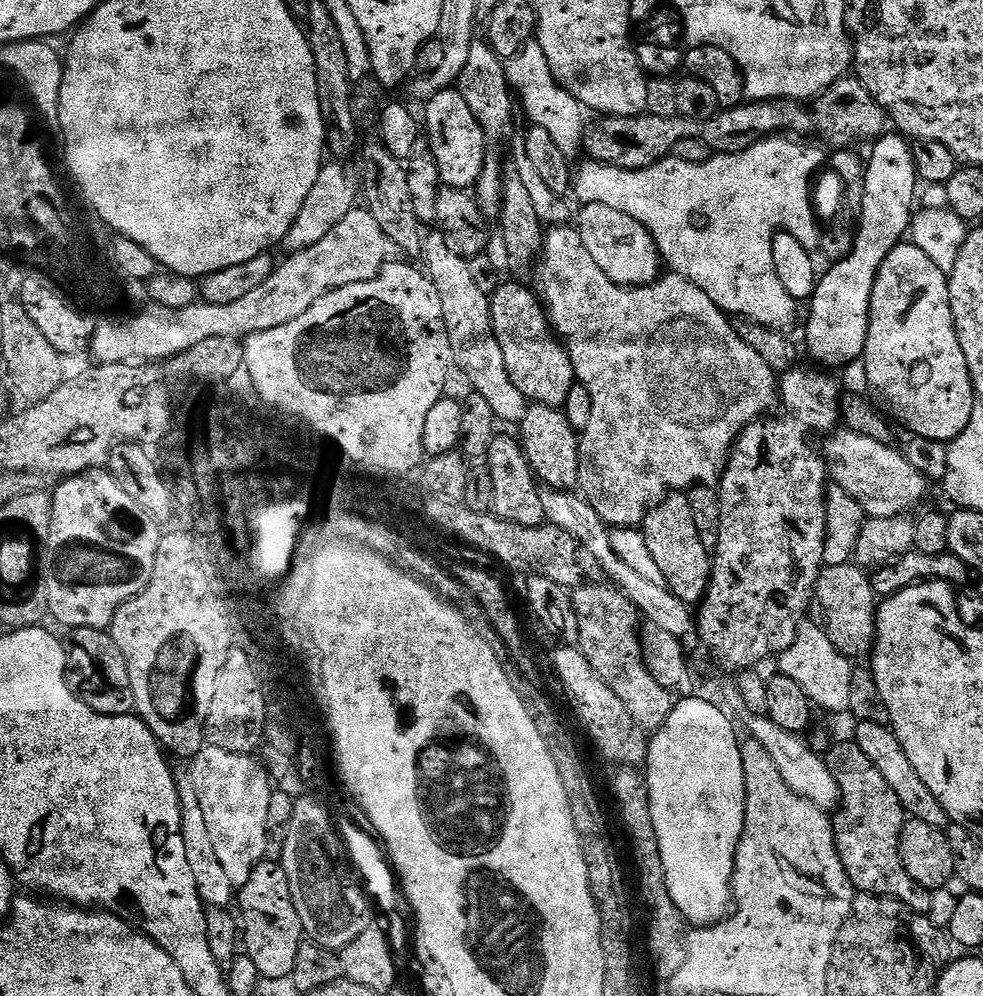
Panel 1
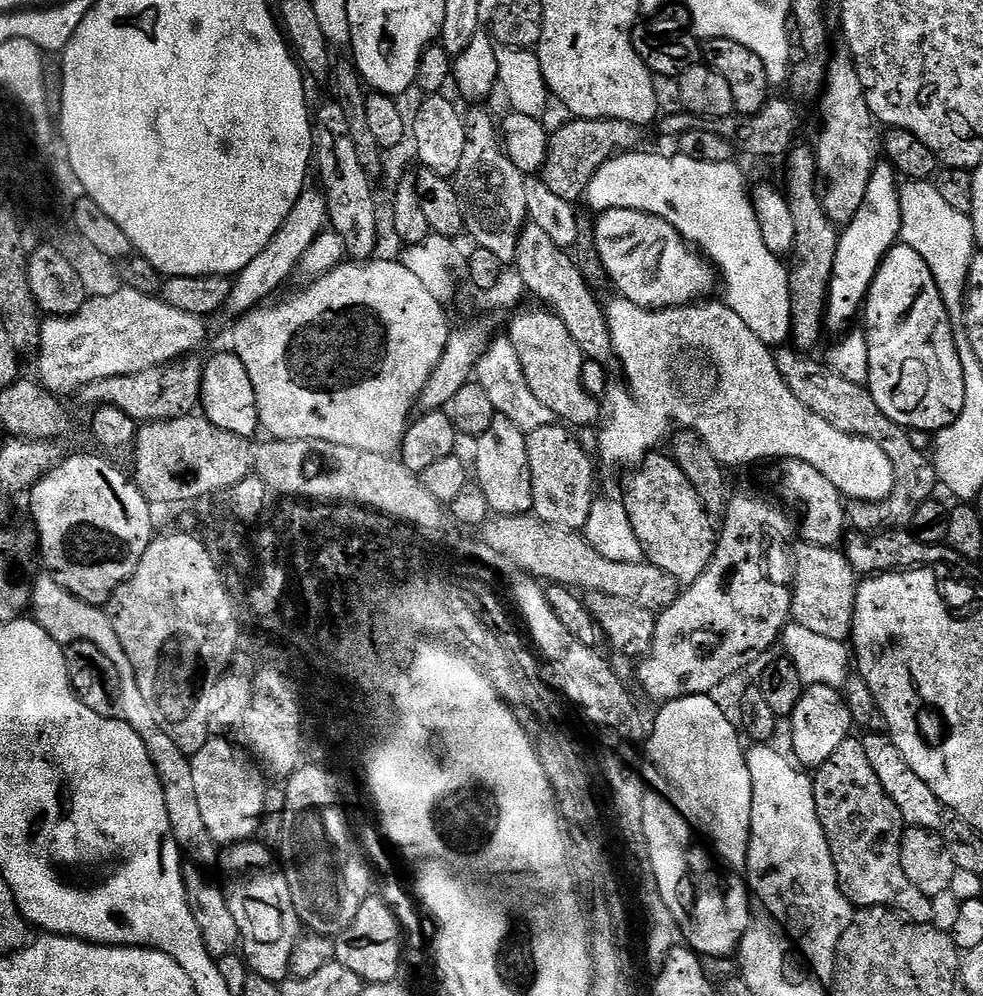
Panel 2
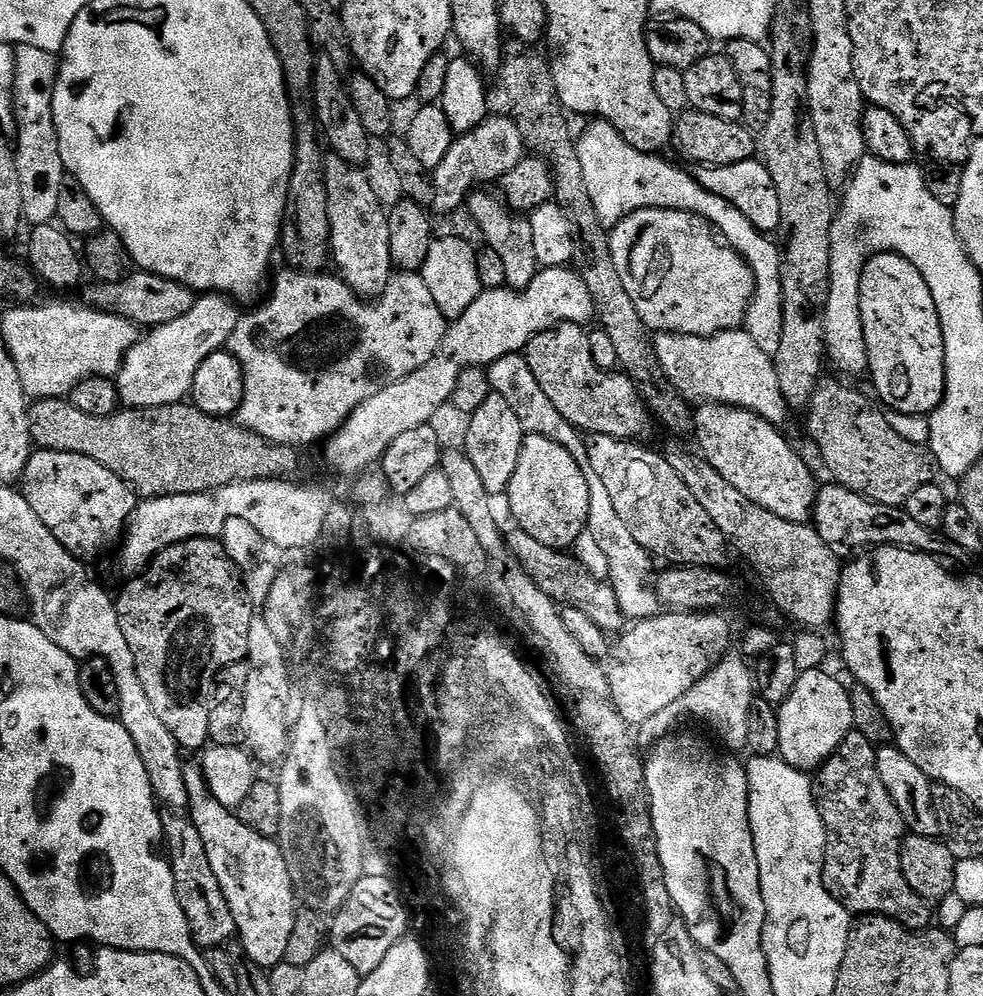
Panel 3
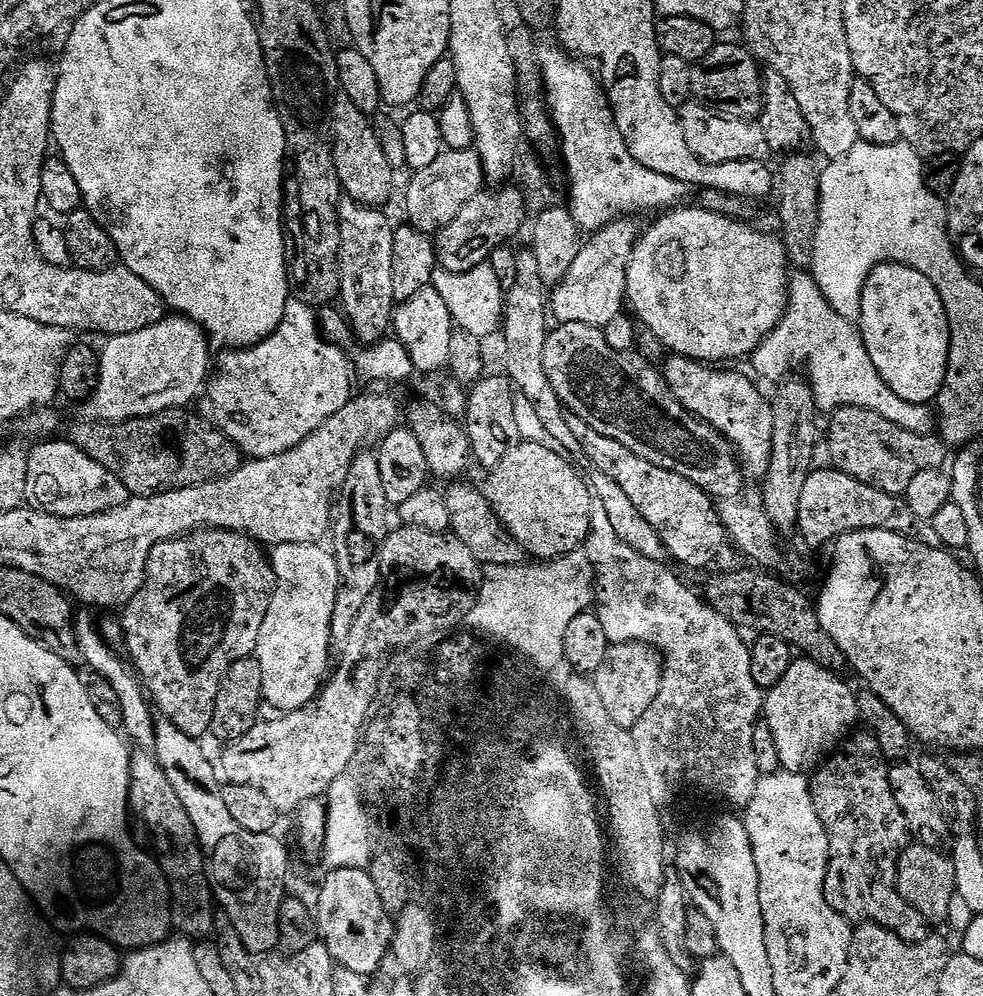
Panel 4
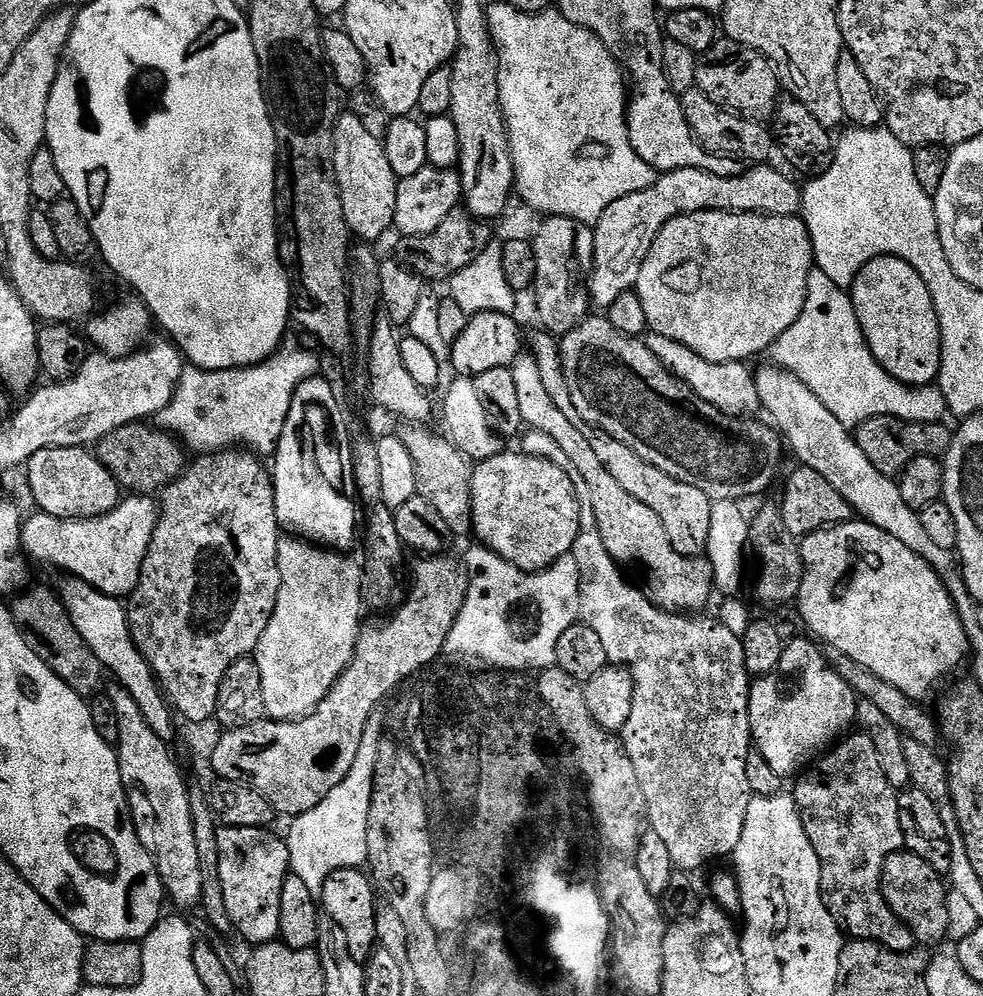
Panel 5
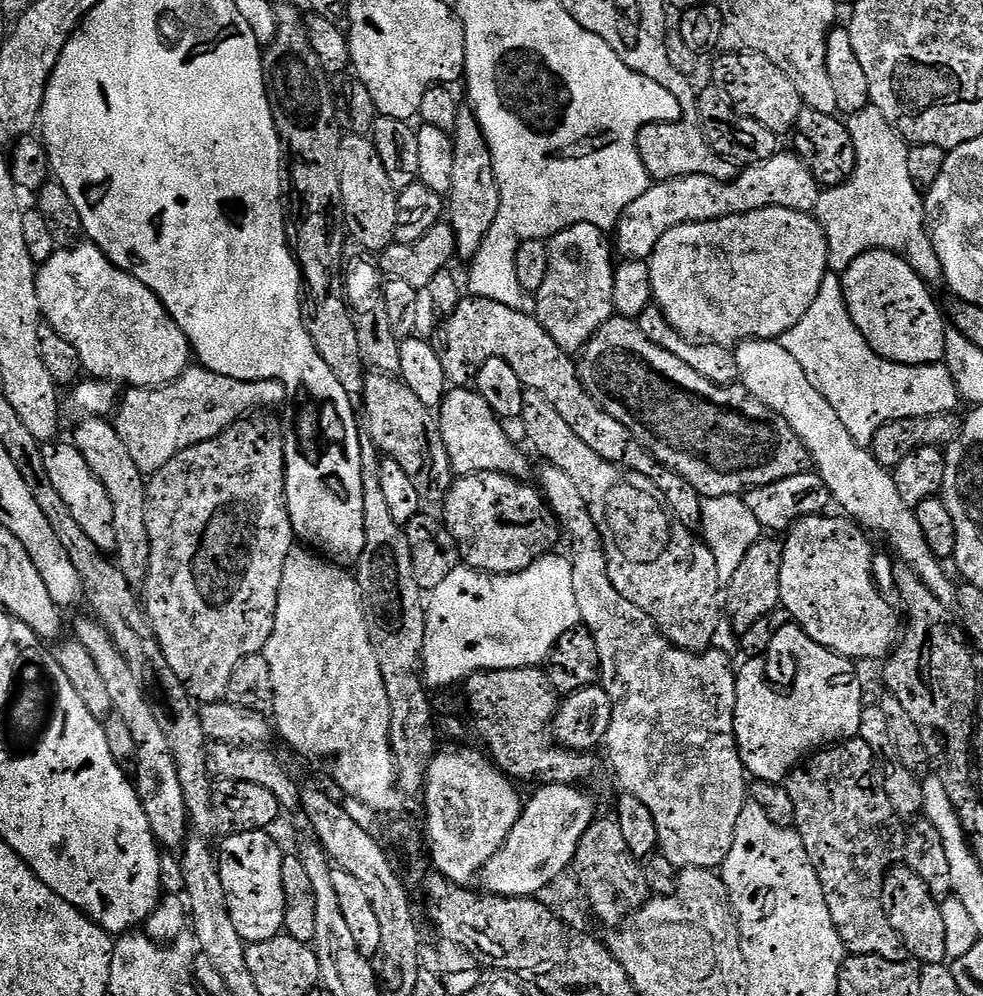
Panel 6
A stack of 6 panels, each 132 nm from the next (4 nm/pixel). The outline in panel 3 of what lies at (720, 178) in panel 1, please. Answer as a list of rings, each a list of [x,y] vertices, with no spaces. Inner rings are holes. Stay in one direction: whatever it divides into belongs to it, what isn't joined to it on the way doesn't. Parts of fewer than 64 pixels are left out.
[[[593,119],[584,133],[576,140],[578,158],[582,162],[582,174],[586,174],[586,190],[590,190],[590,202],[598,210],[598,218],[605,226],[615,226],[622,218],[643,208],[669,208],[679,212],[693,212],[707,220],[722,237],[723,243],[733,248],[746,261],[756,275],[756,294],[752,297],[743,327],[758,342],[761,350],[775,357],[778,342],[782,338],[782,286],[780,285],[781,249],[771,244],[765,233],[759,232],[730,202],[710,194],[691,171],[667,164],[663,155],[634,150],[618,134],[618,130],[605,120]]]

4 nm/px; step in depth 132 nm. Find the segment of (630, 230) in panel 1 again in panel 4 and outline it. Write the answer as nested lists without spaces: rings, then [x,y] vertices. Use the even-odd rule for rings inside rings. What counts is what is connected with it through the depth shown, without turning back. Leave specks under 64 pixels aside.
[[[693,206],[693,208],[677,207],[675,210],[668,210],[663,213],[661,220],[656,220],[648,229],[639,233],[634,254],[630,258],[630,266],[626,274],[626,286],[628,287],[627,303],[634,313],[635,319],[647,331],[655,334],[660,339],[661,344],[669,353],[677,356],[688,356],[692,360],[701,362],[724,362],[720,360],[740,360],[751,357],[752,351],[758,347],[765,338],[771,334],[780,324],[780,319],[788,312],[788,298],[790,287],[788,288],[788,255],[784,249],[784,241],[779,235],[768,232],[755,232],[748,224],[740,224],[739,219],[714,214],[705,208]]]

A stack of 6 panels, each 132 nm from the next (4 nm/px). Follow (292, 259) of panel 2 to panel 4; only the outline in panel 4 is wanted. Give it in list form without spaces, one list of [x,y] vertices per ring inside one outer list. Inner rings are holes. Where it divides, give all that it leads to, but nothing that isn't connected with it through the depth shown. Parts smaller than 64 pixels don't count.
[[[179,314],[169,315],[162,322],[154,326],[146,326],[146,330],[134,330],[134,334],[122,334],[121,336],[110,336],[103,341],[104,348],[99,349],[100,353],[100,380],[96,383],[96,388],[92,391],[92,397],[83,405],[83,415],[90,420],[99,420],[105,424],[120,424],[123,420],[137,420],[143,416],[153,416],[159,412],[167,412],[169,408],[188,408],[189,405],[201,395],[206,381],[210,376],[210,364],[208,368],[208,348],[210,341],[204,332],[193,320],[185,320]]]

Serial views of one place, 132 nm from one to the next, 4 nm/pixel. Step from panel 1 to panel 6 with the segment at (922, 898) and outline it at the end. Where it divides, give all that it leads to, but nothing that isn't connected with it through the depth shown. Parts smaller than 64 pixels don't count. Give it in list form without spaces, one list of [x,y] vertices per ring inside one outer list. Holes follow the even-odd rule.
[[[860,737],[838,742],[825,747],[789,772],[784,782],[787,793],[793,800],[793,827],[802,838],[807,857],[811,860],[819,881],[823,886],[823,896],[829,907],[831,921],[834,922],[845,949],[853,956],[877,956],[890,962],[905,959],[904,944],[888,920],[881,902],[881,888],[884,873],[893,865],[894,832],[898,817],[886,797],[883,783],[874,774],[876,750]]]

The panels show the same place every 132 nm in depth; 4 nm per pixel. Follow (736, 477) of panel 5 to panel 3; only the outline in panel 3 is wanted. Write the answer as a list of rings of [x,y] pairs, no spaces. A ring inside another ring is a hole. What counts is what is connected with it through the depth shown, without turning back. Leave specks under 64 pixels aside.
[[[560,324],[556,328],[538,334],[527,346],[526,359],[530,370],[534,370],[534,378],[538,378],[538,386],[542,386],[543,392],[546,393],[546,398],[550,398],[558,414],[562,414],[566,422],[579,428],[581,433],[597,432],[608,440],[640,442],[645,439],[643,436],[650,435],[652,428],[654,429],[649,410],[632,379],[619,370],[609,370],[596,365],[594,354],[590,354],[588,332],[581,325]]]

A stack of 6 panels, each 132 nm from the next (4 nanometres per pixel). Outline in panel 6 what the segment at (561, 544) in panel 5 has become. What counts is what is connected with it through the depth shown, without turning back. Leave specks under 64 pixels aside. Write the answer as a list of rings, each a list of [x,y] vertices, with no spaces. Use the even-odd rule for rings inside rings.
[[[471,472],[469,476],[453,479],[452,488],[442,501],[442,507],[444,507],[444,512],[442,511],[442,523],[444,527],[448,529],[448,535],[452,543],[456,545],[456,549],[460,551],[460,559],[467,567],[475,568],[478,572],[490,572],[494,576],[509,576],[512,572],[526,570],[539,556],[545,555],[545,553],[551,549],[548,547],[551,546],[552,539],[555,538],[556,532],[558,536],[558,528],[554,523],[554,517],[543,495],[541,495],[533,485],[532,489],[530,485],[524,483],[528,482],[521,482],[517,477],[507,476],[501,472]]]

